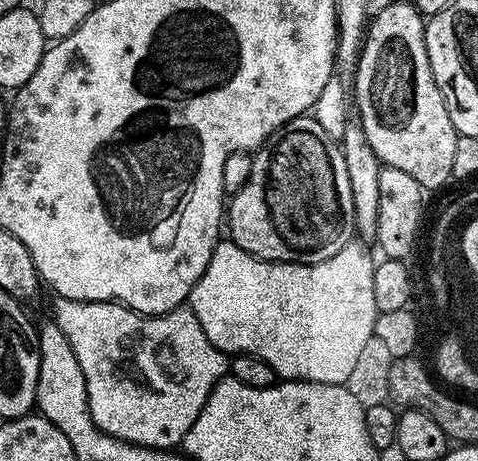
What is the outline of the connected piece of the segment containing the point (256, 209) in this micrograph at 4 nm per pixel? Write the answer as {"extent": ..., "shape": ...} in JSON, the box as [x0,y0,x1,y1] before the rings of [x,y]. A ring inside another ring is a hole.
{"extent":[225,115,356,263],"shape":[[[311,115],[299,116],[293,121],[289,121],[284,127],[278,127],[264,141],[262,147],[254,152],[249,177],[245,181],[245,185],[241,185],[241,189],[230,196],[229,206],[225,211],[225,227],[226,230],[227,227],[231,230],[230,242],[236,243],[241,249],[245,249],[245,253],[255,255],[259,259],[268,259],[274,263],[320,263],[333,257],[333,253],[337,253],[344,245],[352,242],[353,236],[356,234],[353,189],[349,189],[349,169],[345,169],[342,146],[336,140],[331,139],[329,133],[325,133],[325,129],[321,129],[321,125]]]}

